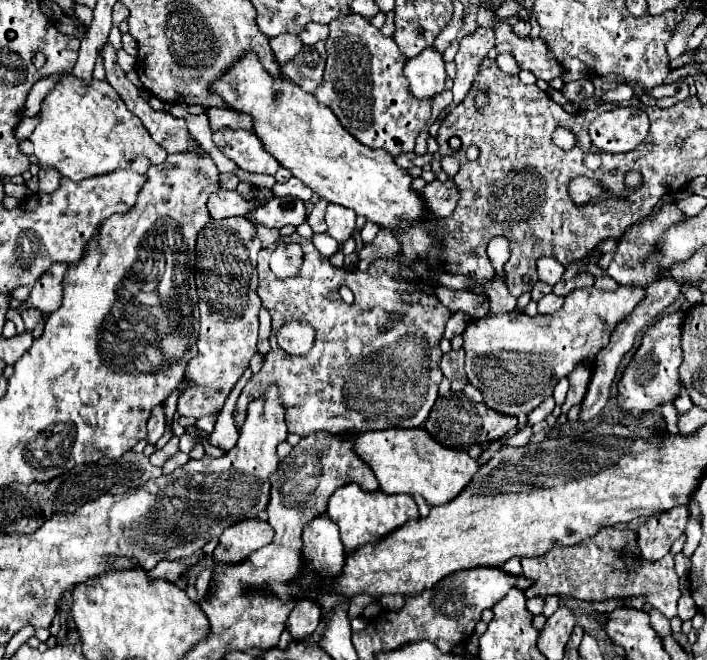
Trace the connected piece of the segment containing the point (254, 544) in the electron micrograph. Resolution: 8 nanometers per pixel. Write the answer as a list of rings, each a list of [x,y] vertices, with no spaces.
[[[257,518],[243,520],[223,530],[213,556],[219,562],[241,562],[251,552],[269,544],[269,540],[273,540],[273,528],[269,522]]]

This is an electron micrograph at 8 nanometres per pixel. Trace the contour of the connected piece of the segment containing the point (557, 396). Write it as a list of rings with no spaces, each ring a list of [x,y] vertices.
[[[563,377],[555,386],[553,391],[553,397],[557,405],[562,405],[566,399],[566,395],[569,389],[568,377]]]

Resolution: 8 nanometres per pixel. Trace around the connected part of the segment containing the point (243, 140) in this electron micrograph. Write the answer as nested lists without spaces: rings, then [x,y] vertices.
[[[221,128],[213,132],[213,142],[227,158],[231,158],[245,172],[273,176],[281,166],[277,158],[273,158],[273,154],[263,148],[263,142],[253,136],[253,130]]]

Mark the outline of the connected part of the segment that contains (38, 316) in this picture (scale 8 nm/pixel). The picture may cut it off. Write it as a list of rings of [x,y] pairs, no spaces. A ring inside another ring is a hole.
[[[25,310],[23,314],[23,320],[25,320],[25,326],[27,326],[27,330],[33,330],[41,320],[43,320],[43,312],[41,310]]]

